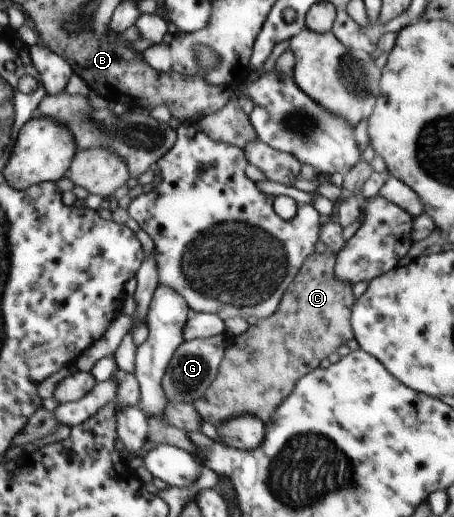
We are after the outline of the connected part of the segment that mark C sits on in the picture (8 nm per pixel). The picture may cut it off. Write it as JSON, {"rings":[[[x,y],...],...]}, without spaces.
{"rings":[[[329,251],[311,253],[296,272],[290,287],[284,292],[279,303],[280,309],[276,309],[276,313],[272,313],[266,319],[257,320],[255,325],[248,326],[242,334],[234,336],[232,345],[224,352],[222,363],[218,367],[218,375],[202,397],[191,401],[200,419],[218,425],[234,416],[252,414],[260,418],[265,425],[269,415],[285,397],[288,397],[294,383],[300,377],[306,376],[314,367],[318,368],[318,363],[324,357],[328,357],[332,351],[336,351],[340,345],[353,338],[350,331],[350,307],[353,307],[354,297],[350,293],[350,284],[341,282],[336,277],[335,261],[334,253]]]}

